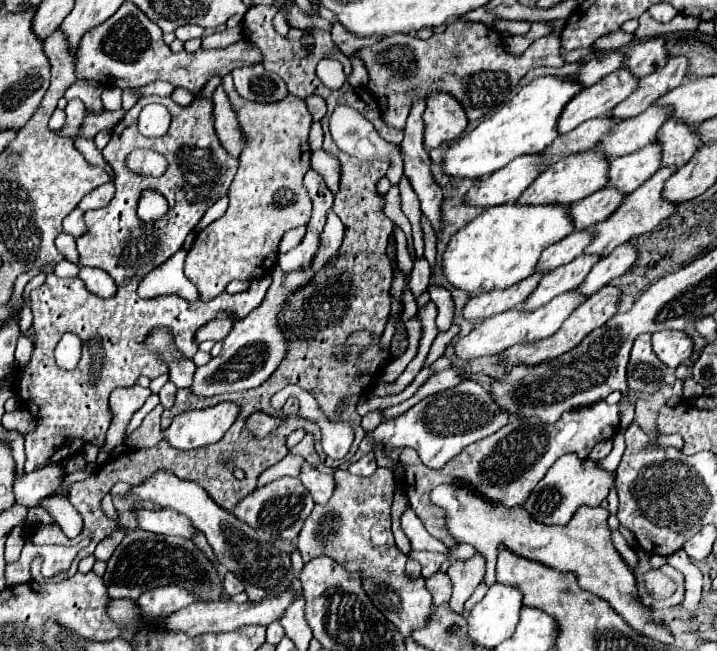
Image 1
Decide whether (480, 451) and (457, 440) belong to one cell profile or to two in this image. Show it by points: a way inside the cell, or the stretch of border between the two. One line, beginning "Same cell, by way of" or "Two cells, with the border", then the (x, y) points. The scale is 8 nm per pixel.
Two cells, with the border (430, 469), (444, 469), (454, 458), (459, 457), (468, 446), (495, 434), (500, 428), (508, 425), (508, 423)

